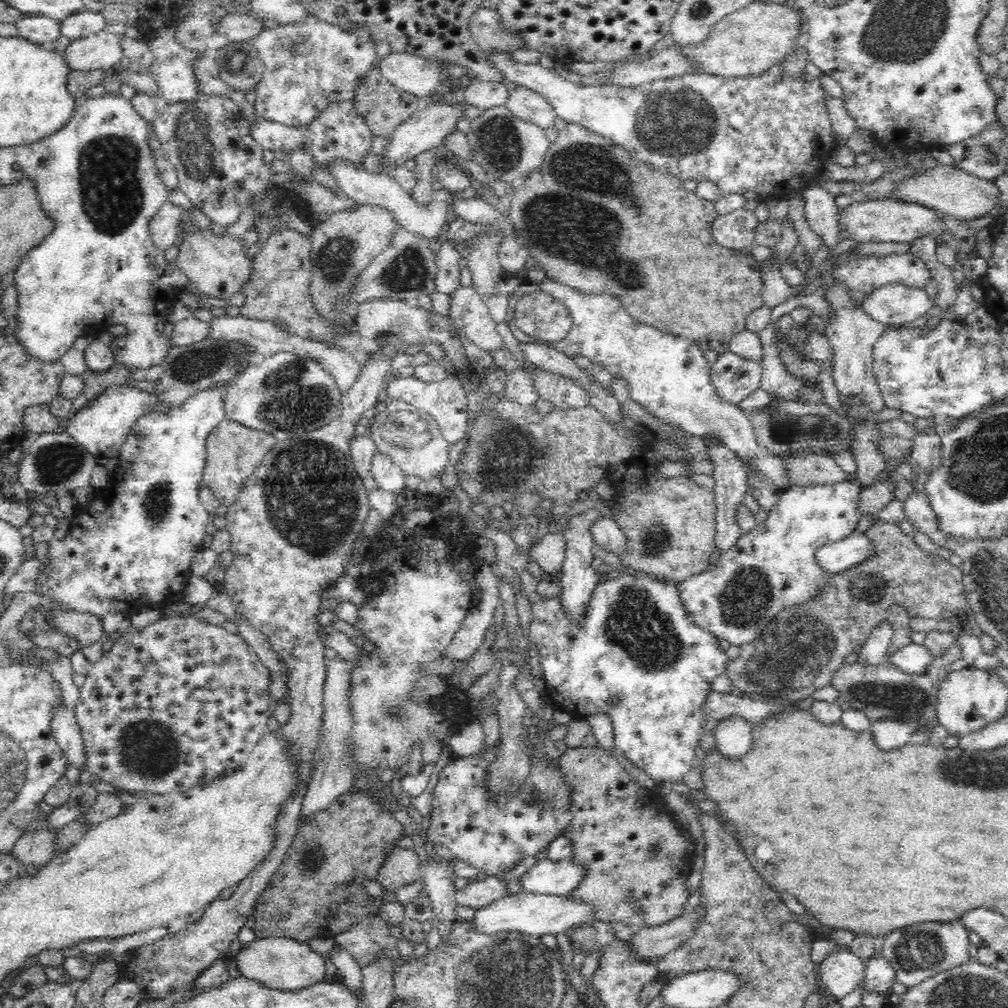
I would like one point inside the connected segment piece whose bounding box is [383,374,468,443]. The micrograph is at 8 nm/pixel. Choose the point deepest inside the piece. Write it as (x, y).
(445, 401)

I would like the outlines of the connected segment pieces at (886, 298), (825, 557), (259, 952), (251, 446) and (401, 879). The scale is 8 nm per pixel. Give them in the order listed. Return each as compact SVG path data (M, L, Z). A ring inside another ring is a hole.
M890 284L874 290L862 310L880 324L897 327L918 320L934 306L936 299L930 298L925 289Z
M851 532L846 538L831 542L822 546L816 557L818 561L830 569L839 573L850 570L852 566L858 566L876 556L876 545L874 539L866 533Z
M268 937L254 939L242 945L235 956L236 966L244 977L262 982L275 989L302 990L314 984L326 982L328 972L328 956L318 954L310 948L310 944L288 937Z
M225 418L208 436L204 485L207 486L221 504L229 507L244 488L246 480L252 476L262 459L275 448L277 440L263 431L251 430Z
M396 848L382 864L376 882L390 892L422 880L422 860L415 850Z

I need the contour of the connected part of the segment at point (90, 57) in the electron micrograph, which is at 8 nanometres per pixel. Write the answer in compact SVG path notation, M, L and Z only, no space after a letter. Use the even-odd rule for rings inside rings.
M106 29L79 39L72 39L64 51L73 70L111 71L124 58L122 37Z

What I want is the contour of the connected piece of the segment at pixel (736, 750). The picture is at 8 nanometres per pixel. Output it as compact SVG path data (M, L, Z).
M741 716L720 719L713 734L717 751L728 760L742 760L756 742L753 723Z

